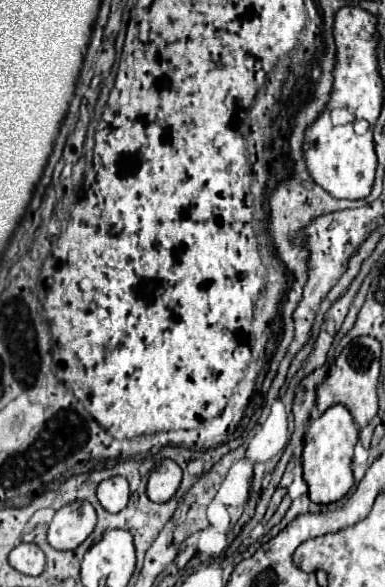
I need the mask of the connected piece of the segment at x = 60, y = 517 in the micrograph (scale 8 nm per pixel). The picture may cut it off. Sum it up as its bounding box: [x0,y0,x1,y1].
[49,500,97,550]

